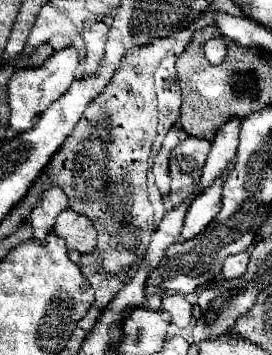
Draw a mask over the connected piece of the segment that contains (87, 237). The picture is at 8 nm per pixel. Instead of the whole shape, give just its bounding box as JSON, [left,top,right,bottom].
[54,208,96,252]

